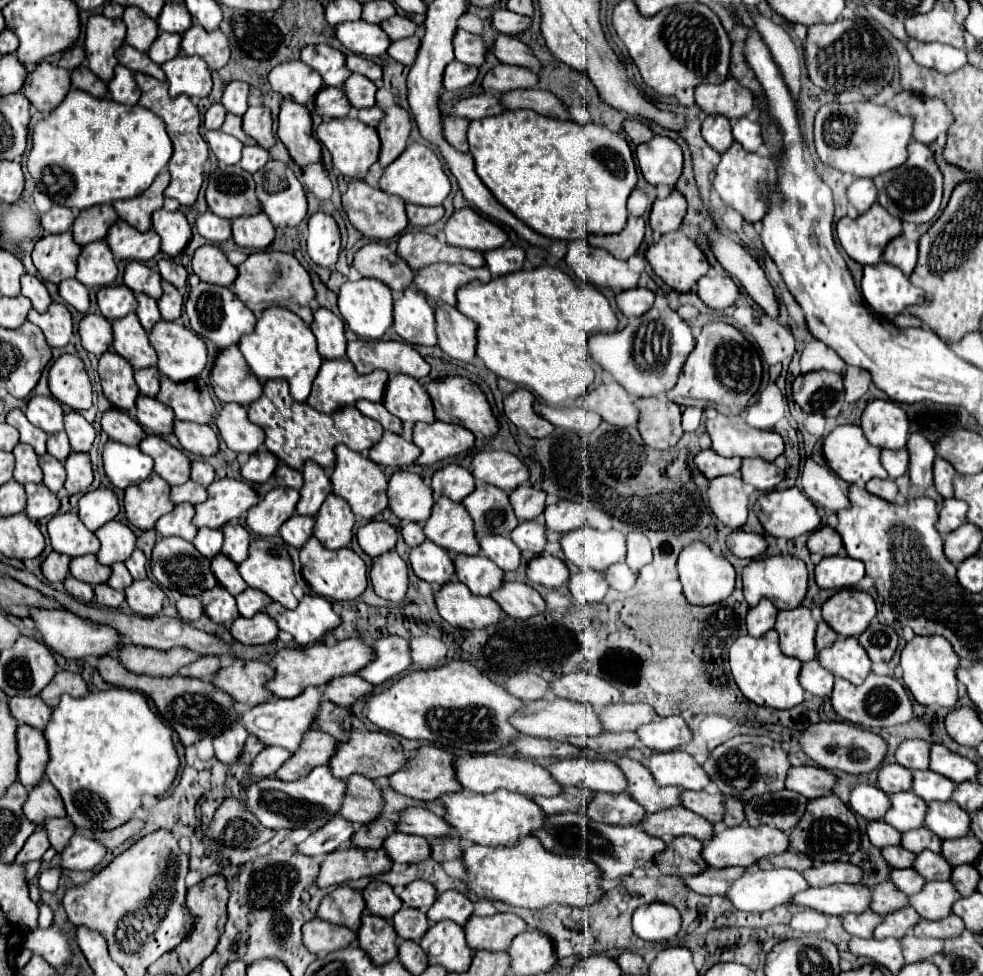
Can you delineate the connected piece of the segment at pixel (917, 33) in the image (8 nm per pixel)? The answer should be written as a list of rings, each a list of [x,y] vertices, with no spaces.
[[[936,1],[930,13],[908,17],[904,21],[906,33],[912,39],[926,43],[948,43],[952,47],[964,47],[964,25],[960,25],[954,15],[956,7],[946,7],[944,1]]]

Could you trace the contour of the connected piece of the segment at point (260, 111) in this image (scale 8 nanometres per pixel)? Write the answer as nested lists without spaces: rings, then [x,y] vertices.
[[[248,107],[248,111],[242,117],[244,131],[258,141],[260,147],[272,149],[276,143],[276,137],[272,133],[272,115],[266,107]]]

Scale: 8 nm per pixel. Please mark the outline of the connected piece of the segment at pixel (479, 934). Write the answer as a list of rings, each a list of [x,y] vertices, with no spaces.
[[[496,913],[492,917],[478,917],[472,915],[464,927],[468,945],[488,951],[506,951],[512,939],[526,931],[526,923],[514,913]]]

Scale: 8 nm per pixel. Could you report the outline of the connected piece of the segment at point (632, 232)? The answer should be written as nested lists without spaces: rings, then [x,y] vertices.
[[[628,217],[626,227],[614,235],[588,235],[588,243],[592,247],[606,249],[616,259],[630,259],[644,239],[644,219],[642,217]]]

